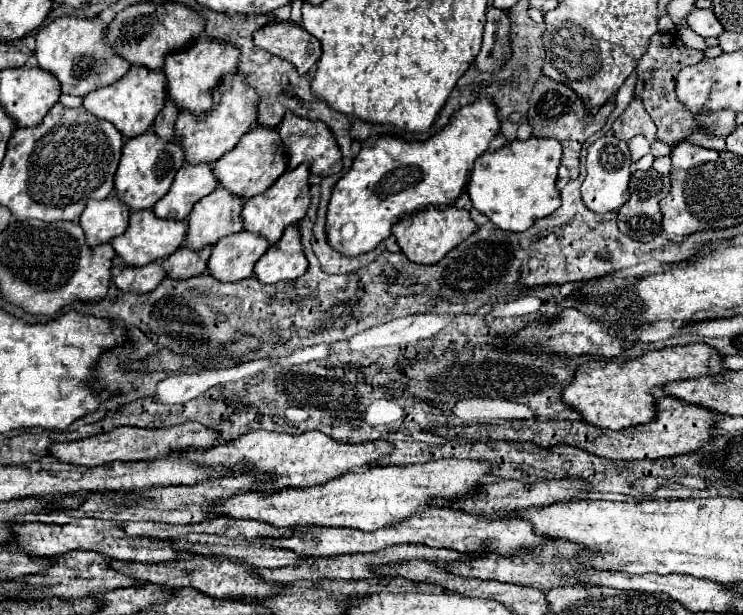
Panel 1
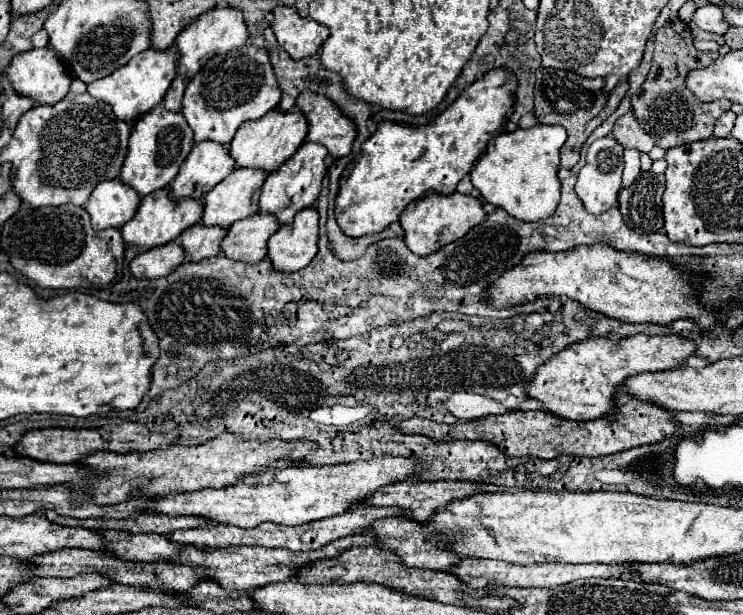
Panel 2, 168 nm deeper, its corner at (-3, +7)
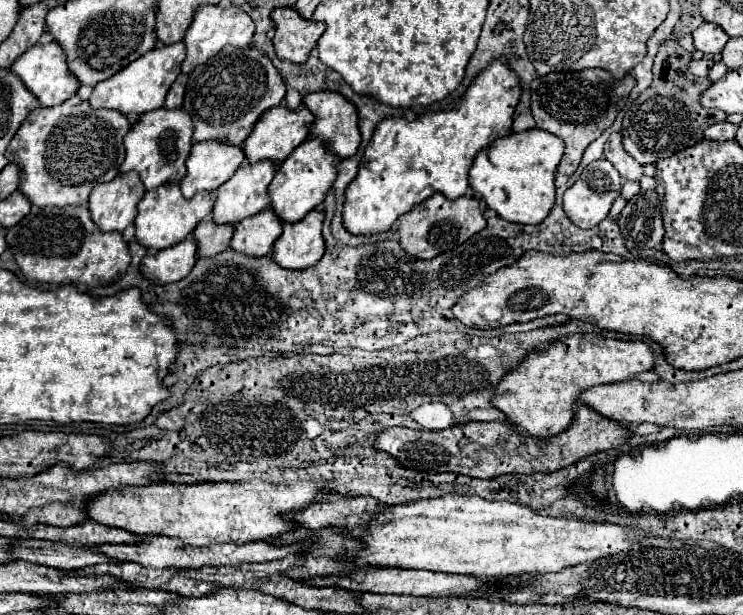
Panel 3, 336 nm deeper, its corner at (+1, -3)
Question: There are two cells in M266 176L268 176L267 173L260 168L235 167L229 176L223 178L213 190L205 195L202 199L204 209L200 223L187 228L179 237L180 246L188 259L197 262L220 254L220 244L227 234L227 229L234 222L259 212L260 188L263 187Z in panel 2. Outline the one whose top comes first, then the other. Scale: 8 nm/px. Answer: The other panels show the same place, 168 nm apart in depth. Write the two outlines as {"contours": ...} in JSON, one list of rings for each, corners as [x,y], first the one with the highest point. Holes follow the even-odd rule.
{"contours":[[[[240,168],[235,170],[226,178],[223,178],[213,190],[210,190],[202,199],[204,202],[203,217],[200,223],[209,227],[221,227],[229,229],[234,222],[253,216],[259,212],[260,188],[265,183],[267,173],[260,168]]],[[[197,223],[180,234],[179,243],[186,257],[192,262],[197,262],[218,256],[221,251],[221,241],[226,234],[225,228],[209,227],[204,226],[203,223]]]]}

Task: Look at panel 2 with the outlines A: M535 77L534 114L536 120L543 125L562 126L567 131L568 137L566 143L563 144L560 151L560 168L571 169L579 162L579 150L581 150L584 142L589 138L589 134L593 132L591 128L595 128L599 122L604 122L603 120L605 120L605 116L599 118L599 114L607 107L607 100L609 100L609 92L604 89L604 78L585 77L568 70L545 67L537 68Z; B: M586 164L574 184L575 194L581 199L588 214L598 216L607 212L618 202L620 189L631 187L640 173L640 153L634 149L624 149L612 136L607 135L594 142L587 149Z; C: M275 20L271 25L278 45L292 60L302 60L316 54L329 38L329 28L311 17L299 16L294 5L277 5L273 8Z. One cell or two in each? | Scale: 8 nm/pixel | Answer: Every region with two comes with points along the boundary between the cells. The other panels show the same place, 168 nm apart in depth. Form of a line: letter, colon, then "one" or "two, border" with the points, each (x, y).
A: one
B: two, border (624, 149), (621, 173), (622, 188)
C: one

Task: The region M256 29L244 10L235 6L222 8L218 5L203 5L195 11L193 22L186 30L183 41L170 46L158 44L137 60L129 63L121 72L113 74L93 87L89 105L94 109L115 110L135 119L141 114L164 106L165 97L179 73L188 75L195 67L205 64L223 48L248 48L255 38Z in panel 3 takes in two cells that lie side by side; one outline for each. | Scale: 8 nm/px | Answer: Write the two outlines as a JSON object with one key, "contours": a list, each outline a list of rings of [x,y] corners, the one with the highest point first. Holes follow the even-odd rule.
{"contours":[[[[218,5],[201,6],[195,11],[193,22],[183,37],[186,58],[181,66],[181,73],[188,75],[195,67],[205,64],[227,46],[248,48],[251,40],[255,38],[255,33],[254,22],[244,10],[233,5],[227,6],[227,8]]],[[[182,41],[170,46],[158,44],[157,47],[129,63],[118,74],[113,74],[108,80],[95,85],[88,99],[89,105],[94,109],[115,110],[131,119],[151,112],[151,110],[158,110],[164,106],[165,97],[181,73],[185,58],[186,51]]]]}

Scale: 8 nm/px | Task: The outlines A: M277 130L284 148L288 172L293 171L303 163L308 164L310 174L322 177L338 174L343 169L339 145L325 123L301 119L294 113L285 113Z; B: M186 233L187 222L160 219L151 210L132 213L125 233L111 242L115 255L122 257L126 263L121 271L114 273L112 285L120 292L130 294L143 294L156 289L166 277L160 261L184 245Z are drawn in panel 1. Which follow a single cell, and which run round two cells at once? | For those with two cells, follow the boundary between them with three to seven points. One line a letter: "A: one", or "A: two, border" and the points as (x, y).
A: one
B: two, border (159, 262), (153, 261), (142, 266), (126, 266)

